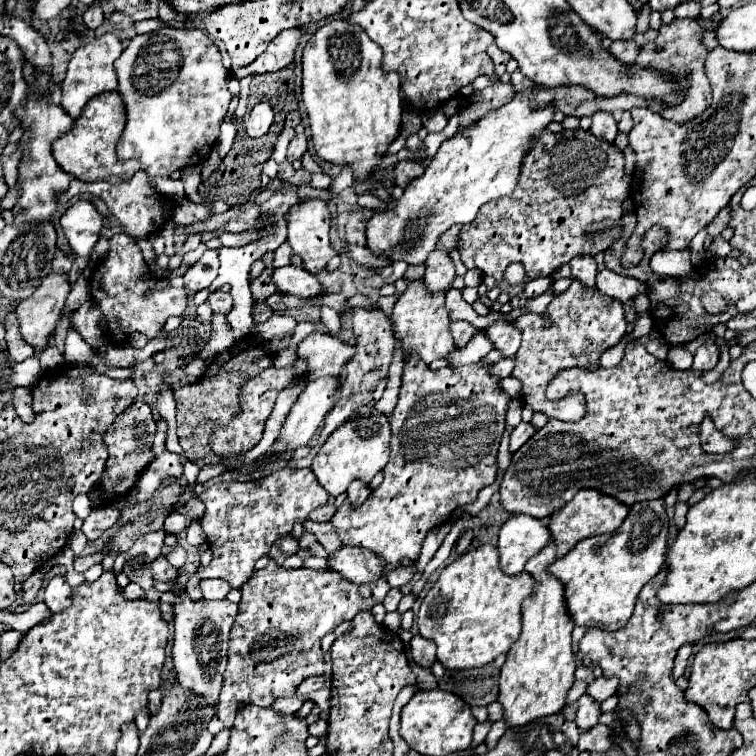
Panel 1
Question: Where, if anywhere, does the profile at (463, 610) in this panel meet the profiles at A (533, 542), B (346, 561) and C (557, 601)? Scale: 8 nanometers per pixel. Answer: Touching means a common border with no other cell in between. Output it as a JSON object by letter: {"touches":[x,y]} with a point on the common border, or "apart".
{"A":{"touches":[500,566]},"B":"apart","C":{"touches":[521,608]}}

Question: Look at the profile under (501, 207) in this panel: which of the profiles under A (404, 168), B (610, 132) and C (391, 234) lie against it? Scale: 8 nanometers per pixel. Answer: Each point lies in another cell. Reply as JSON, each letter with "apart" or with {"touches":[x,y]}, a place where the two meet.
{"A":"apart","B":{"touches":[600,137]},"C":{"touches":[516,182]}}

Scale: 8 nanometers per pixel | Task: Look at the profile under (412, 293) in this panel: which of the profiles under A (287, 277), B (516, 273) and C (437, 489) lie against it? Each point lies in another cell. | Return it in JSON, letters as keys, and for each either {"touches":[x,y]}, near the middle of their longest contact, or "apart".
{"A":"apart","B":"apart","C":{"touches":[418,357]}}

